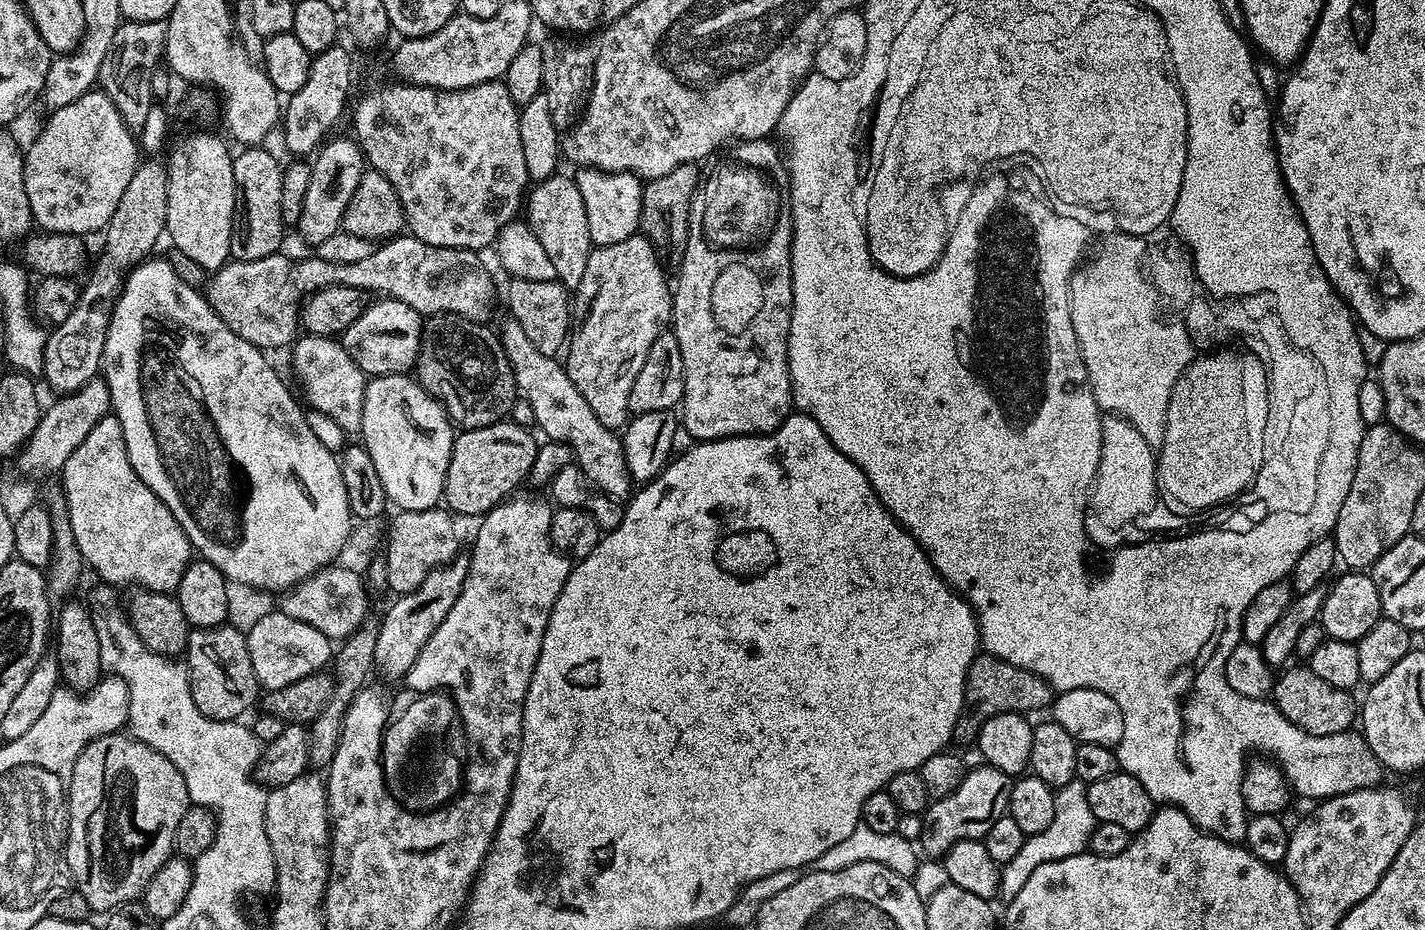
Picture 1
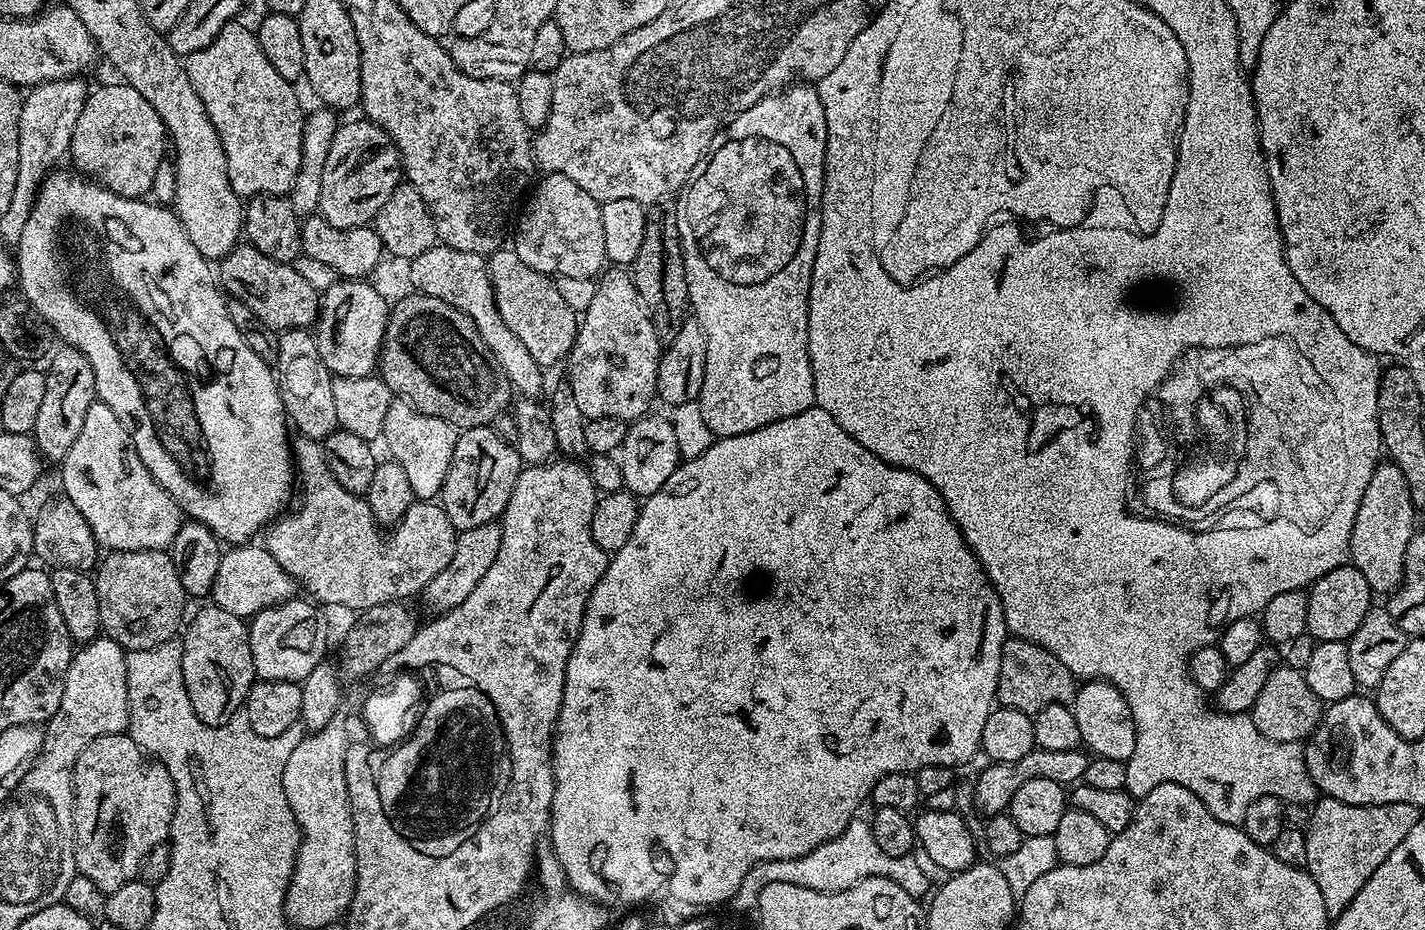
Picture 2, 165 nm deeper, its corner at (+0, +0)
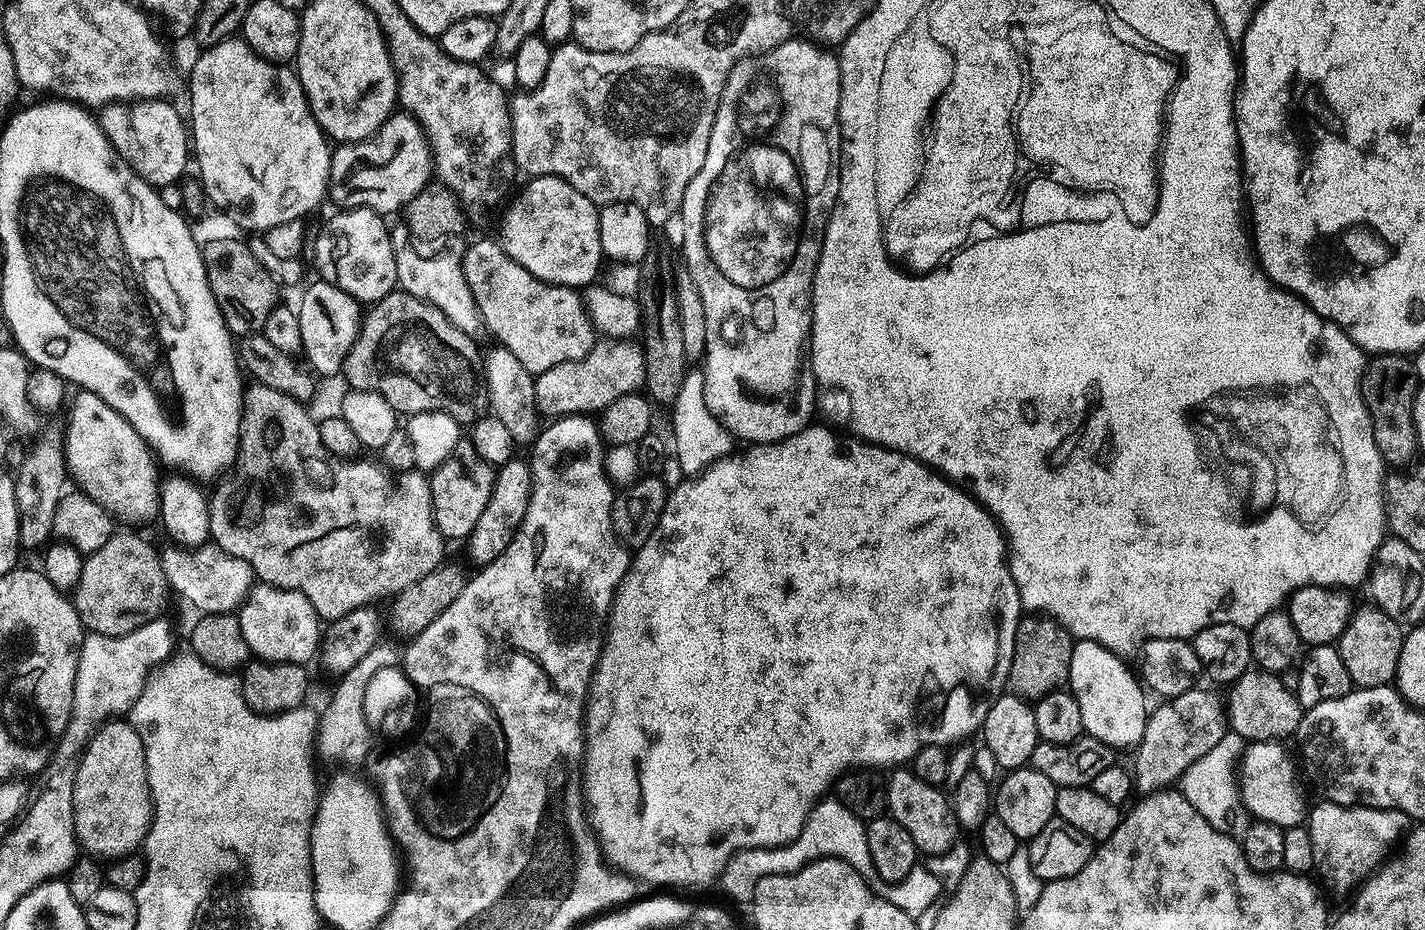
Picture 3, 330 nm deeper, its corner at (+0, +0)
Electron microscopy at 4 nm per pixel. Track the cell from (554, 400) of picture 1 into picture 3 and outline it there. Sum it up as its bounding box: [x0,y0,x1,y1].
[391,222,482,337]

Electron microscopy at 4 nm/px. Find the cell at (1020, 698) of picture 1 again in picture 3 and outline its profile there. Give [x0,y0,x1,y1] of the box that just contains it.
[1007,614,1074,702]

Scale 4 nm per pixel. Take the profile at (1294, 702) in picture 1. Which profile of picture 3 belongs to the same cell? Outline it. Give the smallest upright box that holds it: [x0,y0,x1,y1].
[1226,670,1302,741]

